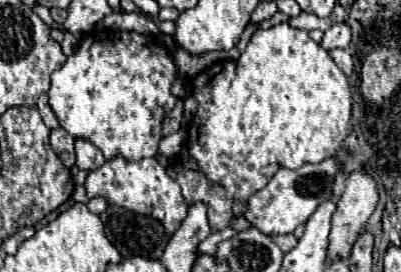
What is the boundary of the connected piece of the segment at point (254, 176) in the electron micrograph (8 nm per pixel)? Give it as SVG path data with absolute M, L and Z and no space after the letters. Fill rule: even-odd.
M287 22L269 30L257 30L237 60L215 62L197 74L191 82L191 92L199 106L191 120L189 134L197 132L199 136L197 146L193 144L189 154L199 162L201 172L185 170L181 162L175 168L169 166L167 172L179 182L187 204L203 200L209 206L209 224L213 230L229 226L233 200L245 204L279 168L295 170L307 162L317 164L333 158L341 150L351 128L352 94L347 76L329 58L327 50L313 42L305 30L295 30Z

